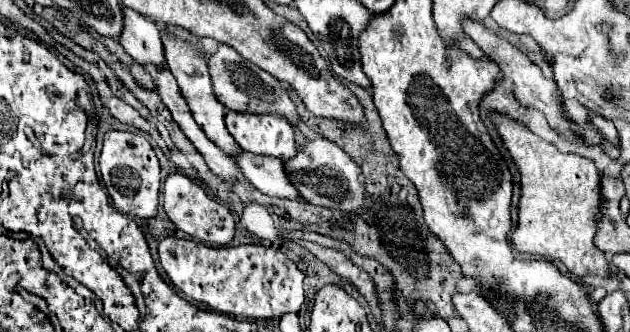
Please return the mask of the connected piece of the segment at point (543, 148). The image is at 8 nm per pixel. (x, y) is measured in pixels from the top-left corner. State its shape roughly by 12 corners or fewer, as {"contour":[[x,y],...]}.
{"contour":[[491,118],[521,174],[513,248],[607,276],[595,162]]}

